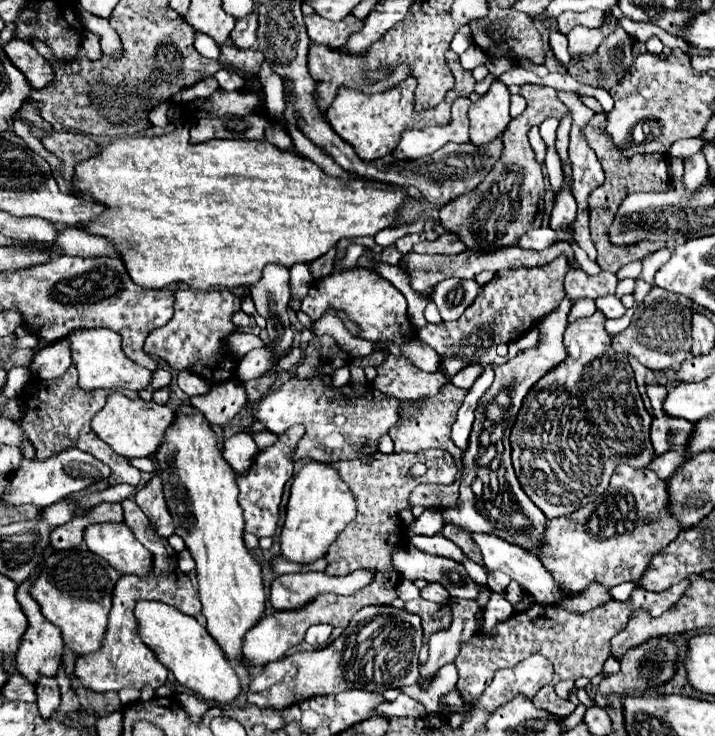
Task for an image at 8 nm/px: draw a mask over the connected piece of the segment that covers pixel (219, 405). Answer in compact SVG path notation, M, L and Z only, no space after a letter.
M222 381L222 383L212 385L210 393L190 397L190 403L210 423L226 425L242 407L246 407L248 397L240 381Z

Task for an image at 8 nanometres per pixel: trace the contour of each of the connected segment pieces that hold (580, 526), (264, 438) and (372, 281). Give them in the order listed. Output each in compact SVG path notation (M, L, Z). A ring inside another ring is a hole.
M618 465L610 487L624 487L624 491L636 499L636 527L632 527L632 531L604 539L604 543L600 543L596 537L593 539L588 532L588 518L596 511L592 503L548 523L538 557L542 557L544 567L550 569L556 581L570 593L584 591L590 581L600 581L606 583L606 587L614 587L624 581L640 579L648 571L652 557L682 531L678 519L670 511L672 503L668 495L668 483L662 481L654 471L636 471L630 465ZM644 519L650 523L644 523Z
M264 431L260 435L254 435L254 441L256 441L258 449L266 449L266 447L272 447L278 441L278 435L270 433L270 431Z
M352 267L346 271L332 273L326 279L318 279L312 283L308 297L302 301L302 311L310 319L320 319L326 309L340 309L352 321L360 325L360 337L368 341L394 341L406 343L414 337L412 323L406 315L406 299L404 295L376 271L366 267Z

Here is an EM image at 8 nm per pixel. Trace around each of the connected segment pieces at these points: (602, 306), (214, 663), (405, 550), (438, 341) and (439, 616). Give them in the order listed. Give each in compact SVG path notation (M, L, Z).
M604 297L604 299L598 299L596 301L596 307L610 319L618 319L618 317L624 317L626 313L626 307L622 305L620 299L616 297Z
M140 601L134 613L138 619L138 631L140 631L142 641L174 673L180 685L198 693L206 701L216 701L222 705L232 703L242 693L238 675L226 661L218 643L208 635L206 627L196 617L190 617L158 601Z
M412 545L398 549L392 555L392 563L396 563L396 569L404 579L426 579L428 583L442 583L452 597L478 599L480 593L490 591L488 587L472 581L460 563L416 551Z
M558 257L548 265L542 267L518 267L512 271L500 271L494 275L490 283L482 287L482 293L476 297L476 303L472 303L464 315L458 321L452 321L450 325L426 325L420 329L418 339L422 339L426 345L430 345L438 355L440 355L440 373L452 377L466 365L478 363L482 367L492 365L496 357L496 345L500 343L510 343L522 337L526 331L530 331L540 319L544 319L548 313L552 313L558 303L564 299L564 275L566 275L566 259Z
M416 599L416 601L408 601L406 609L410 613L420 615L422 619L422 627L424 627L424 639L428 641L428 637L440 629L446 629L452 621L452 613L448 605L438 605L438 603L430 603L426 599Z

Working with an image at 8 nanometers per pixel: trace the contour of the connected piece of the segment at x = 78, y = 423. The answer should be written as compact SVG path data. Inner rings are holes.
M72 365L62 377L56 379L32 379L28 383L28 391L24 393L24 407L26 413L20 421L20 425L26 429L28 437L32 439L36 447L36 457L40 461L50 459L56 453L62 453L68 447L76 447L80 451L88 451L96 455L102 463L106 463L112 469L110 477L122 477L122 483L128 483L132 487L138 485L140 481L140 471L130 465L130 459L124 459L122 455L116 455L98 435L94 435L90 421L92 417L104 407L106 399L110 397L112 391L82 391L78 387L78 371Z

